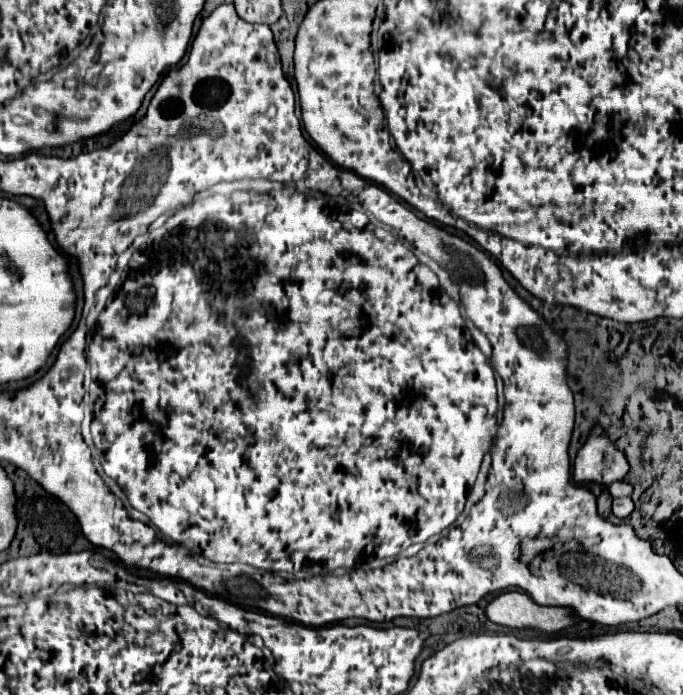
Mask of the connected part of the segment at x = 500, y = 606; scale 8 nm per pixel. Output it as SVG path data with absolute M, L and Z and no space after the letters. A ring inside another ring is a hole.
M517 590L495 596L485 606L485 616L495 624L509 628L535 628L547 634L553 634L575 622L569 610L539 606L527 594Z

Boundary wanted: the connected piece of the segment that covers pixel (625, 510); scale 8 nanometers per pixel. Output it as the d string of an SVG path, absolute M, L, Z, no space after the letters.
M631 498L613 500L613 514L617 518L627 518L631 512L633 512L633 500Z

